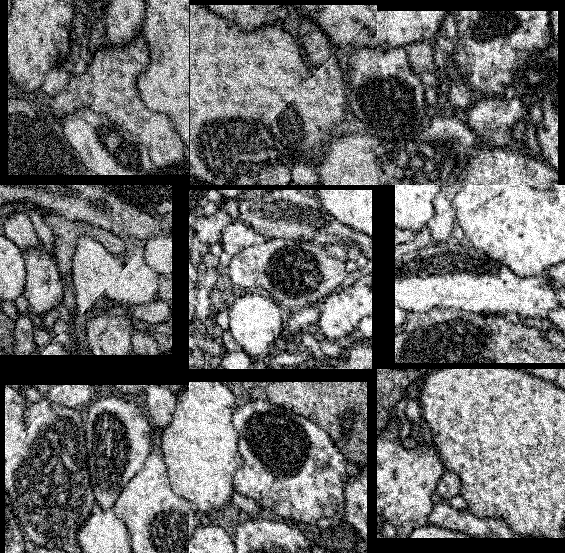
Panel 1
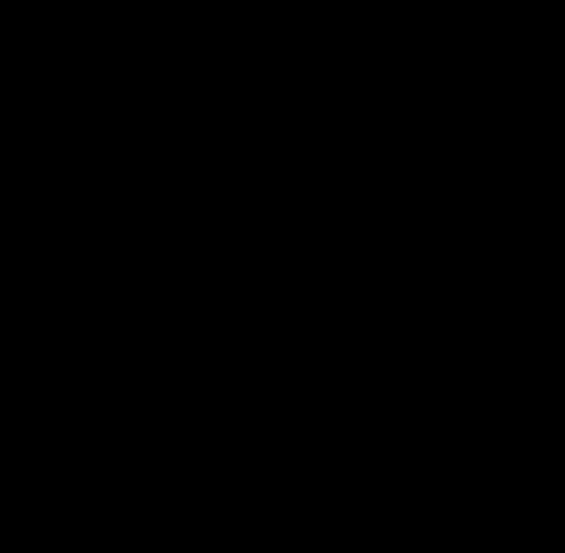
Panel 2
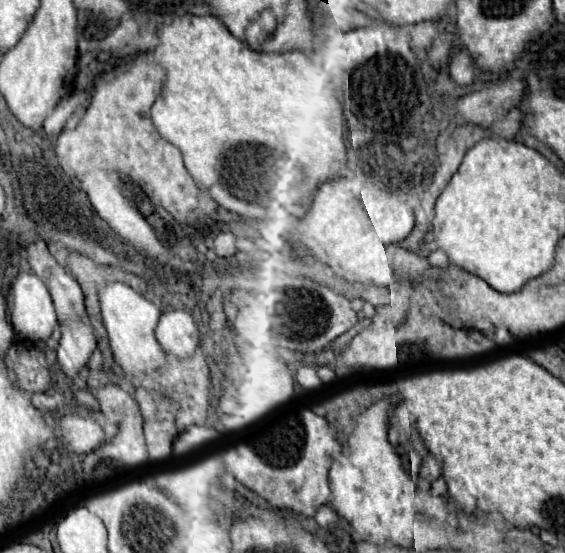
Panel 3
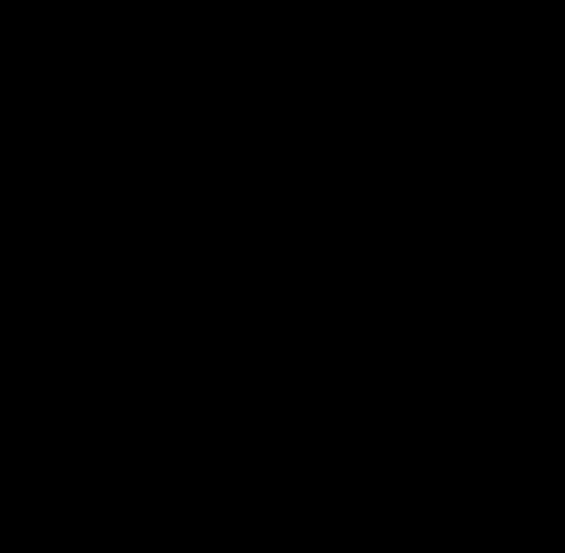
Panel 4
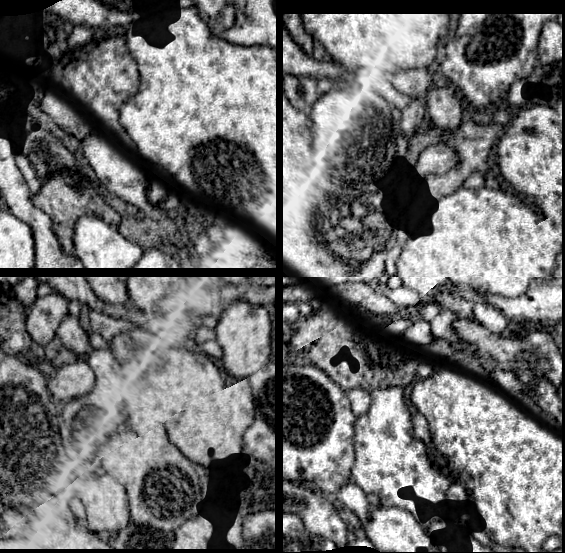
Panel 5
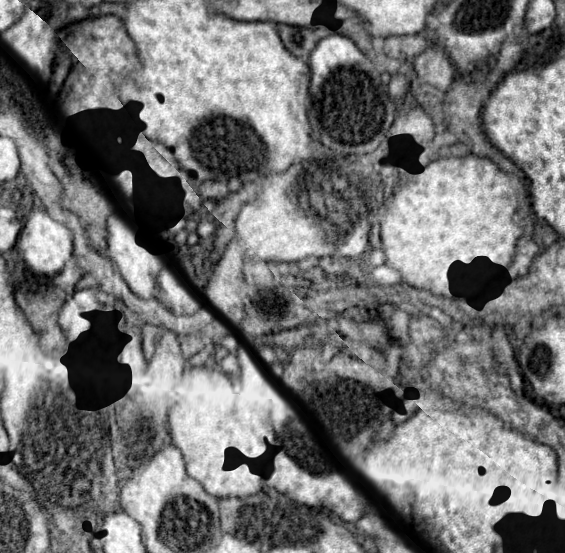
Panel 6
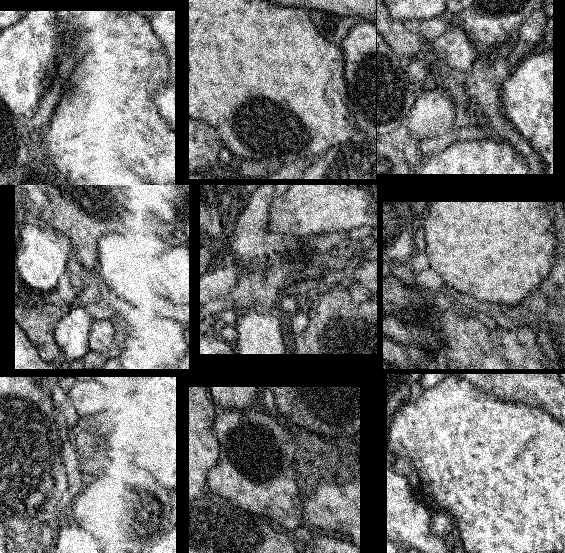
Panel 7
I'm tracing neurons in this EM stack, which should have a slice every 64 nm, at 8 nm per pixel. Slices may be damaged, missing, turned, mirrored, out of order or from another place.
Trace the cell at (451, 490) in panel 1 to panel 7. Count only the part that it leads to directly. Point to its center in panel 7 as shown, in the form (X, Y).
(439, 526)

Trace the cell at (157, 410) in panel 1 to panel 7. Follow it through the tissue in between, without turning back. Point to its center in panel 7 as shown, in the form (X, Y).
(167, 345)

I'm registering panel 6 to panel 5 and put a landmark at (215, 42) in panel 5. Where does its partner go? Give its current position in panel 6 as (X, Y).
(211, 20)

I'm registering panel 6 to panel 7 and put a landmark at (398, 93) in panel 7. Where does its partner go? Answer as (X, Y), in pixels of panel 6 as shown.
(376, 112)

